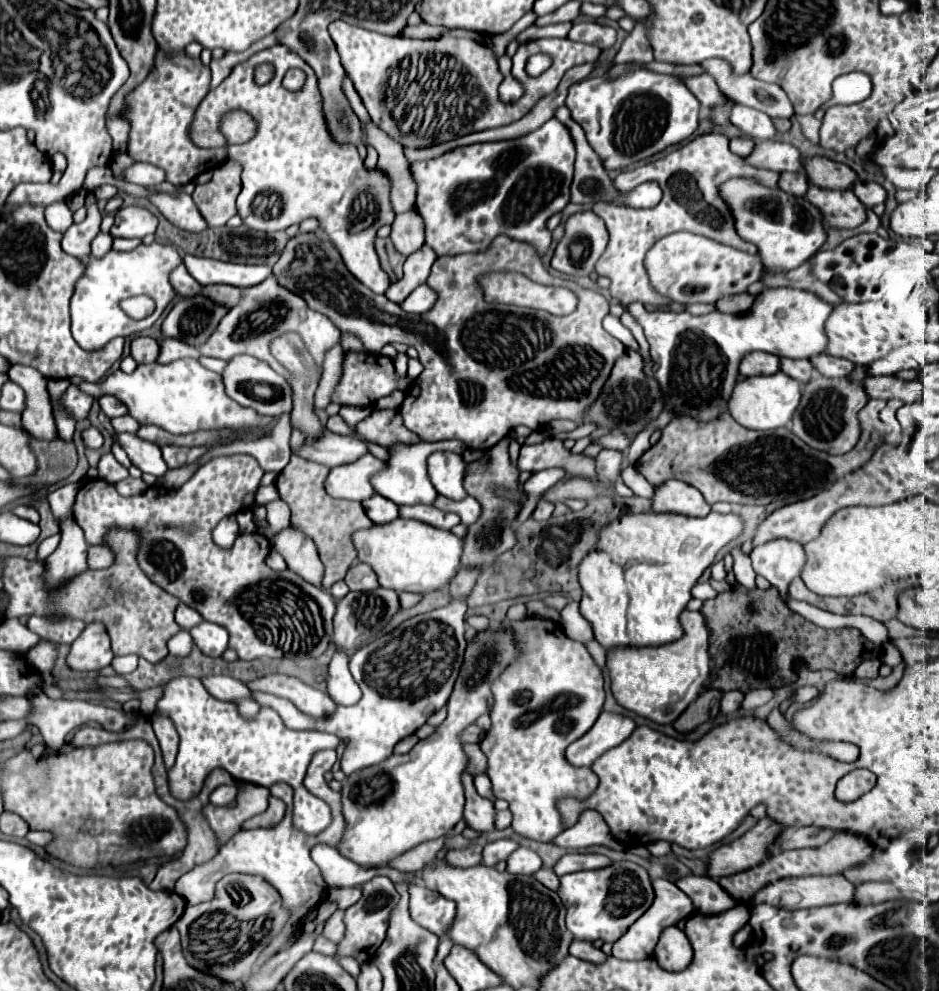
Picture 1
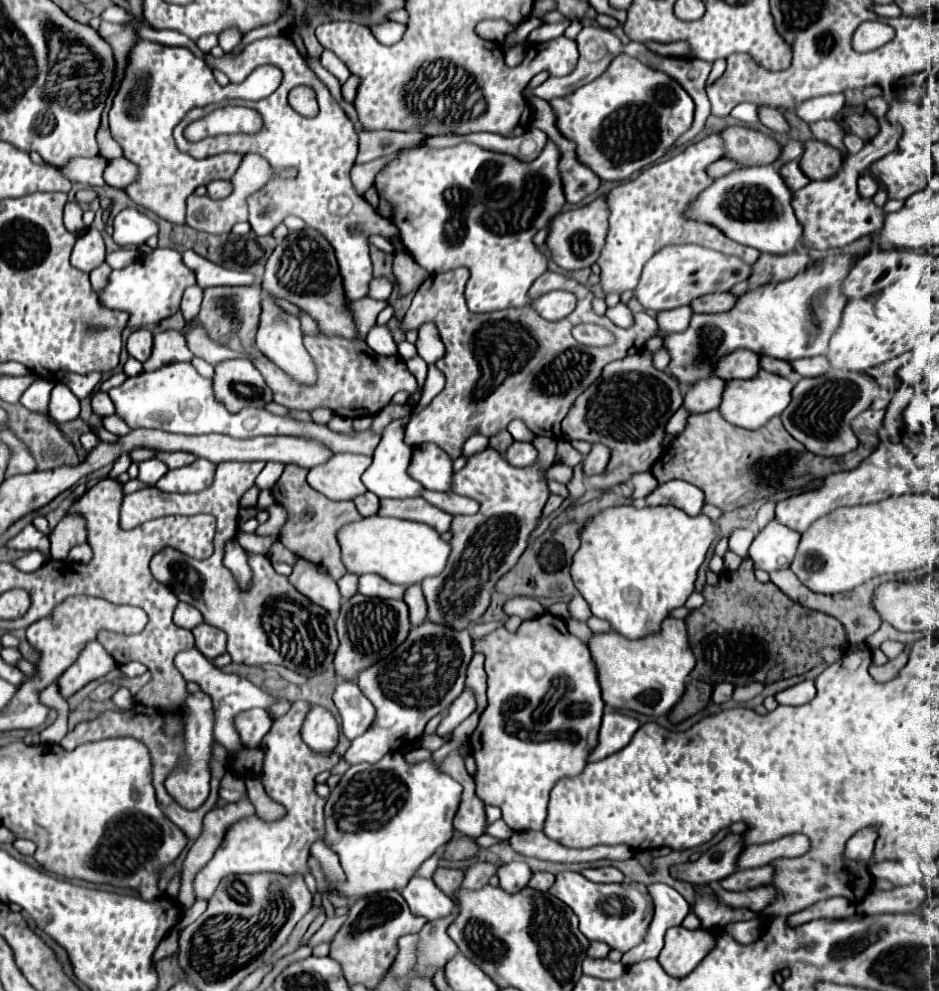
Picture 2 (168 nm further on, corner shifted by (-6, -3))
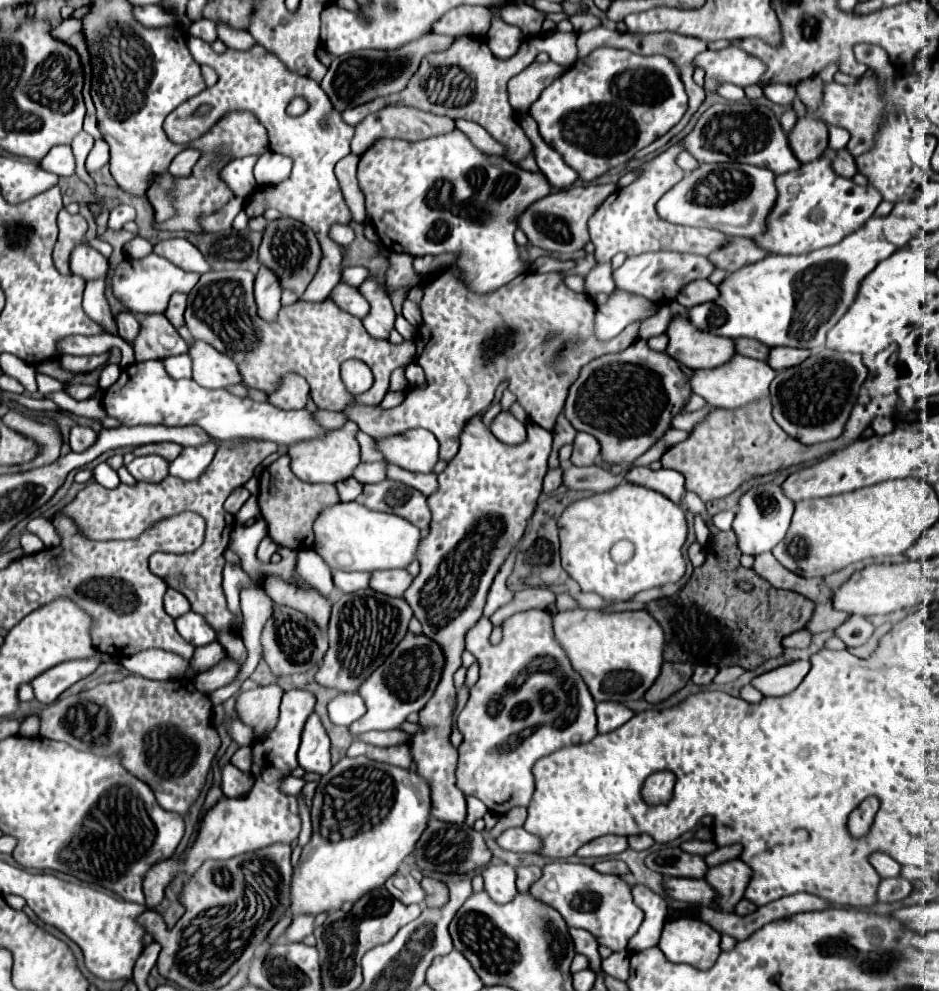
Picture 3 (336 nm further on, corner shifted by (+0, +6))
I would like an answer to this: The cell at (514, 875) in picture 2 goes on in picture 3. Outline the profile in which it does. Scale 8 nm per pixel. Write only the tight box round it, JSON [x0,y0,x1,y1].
[482,863,516,903]

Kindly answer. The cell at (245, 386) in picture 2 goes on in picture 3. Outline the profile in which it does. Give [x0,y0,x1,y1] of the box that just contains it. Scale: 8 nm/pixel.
[190,339,242,389]

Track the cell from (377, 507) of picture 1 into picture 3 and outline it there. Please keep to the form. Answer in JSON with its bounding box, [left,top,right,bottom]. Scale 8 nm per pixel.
[336,479,362,501]

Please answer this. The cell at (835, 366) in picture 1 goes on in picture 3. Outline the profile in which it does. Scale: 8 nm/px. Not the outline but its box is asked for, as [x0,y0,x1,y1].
[768,347,810,371]

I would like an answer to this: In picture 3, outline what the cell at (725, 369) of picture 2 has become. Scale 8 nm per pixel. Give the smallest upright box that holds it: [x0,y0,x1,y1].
[666,317,736,369]

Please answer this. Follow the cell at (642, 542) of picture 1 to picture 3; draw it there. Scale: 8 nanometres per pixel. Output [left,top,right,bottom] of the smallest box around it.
[558,483,686,601]

